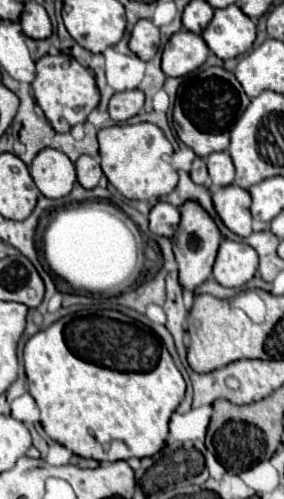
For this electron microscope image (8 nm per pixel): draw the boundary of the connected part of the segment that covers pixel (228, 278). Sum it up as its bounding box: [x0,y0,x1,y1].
[213,239,257,287]

